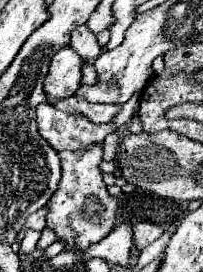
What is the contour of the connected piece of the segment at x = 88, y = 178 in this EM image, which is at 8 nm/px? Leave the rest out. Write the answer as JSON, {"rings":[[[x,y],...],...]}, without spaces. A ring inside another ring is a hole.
{"rings":[[[91,144],[83,150],[65,150],[59,152],[63,176],[59,182],[59,188],[49,200],[49,214],[47,214],[47,226],[53,228],[61,240],[65,240],[67,250],[77,248],[85,250],[91,244],[103,240],[113,228],[115,218],[119,210],[119,200],[107,194],[107,186],[103,182],[103,174],[99,172],[99,164],[103,160],[103,144]]]}

